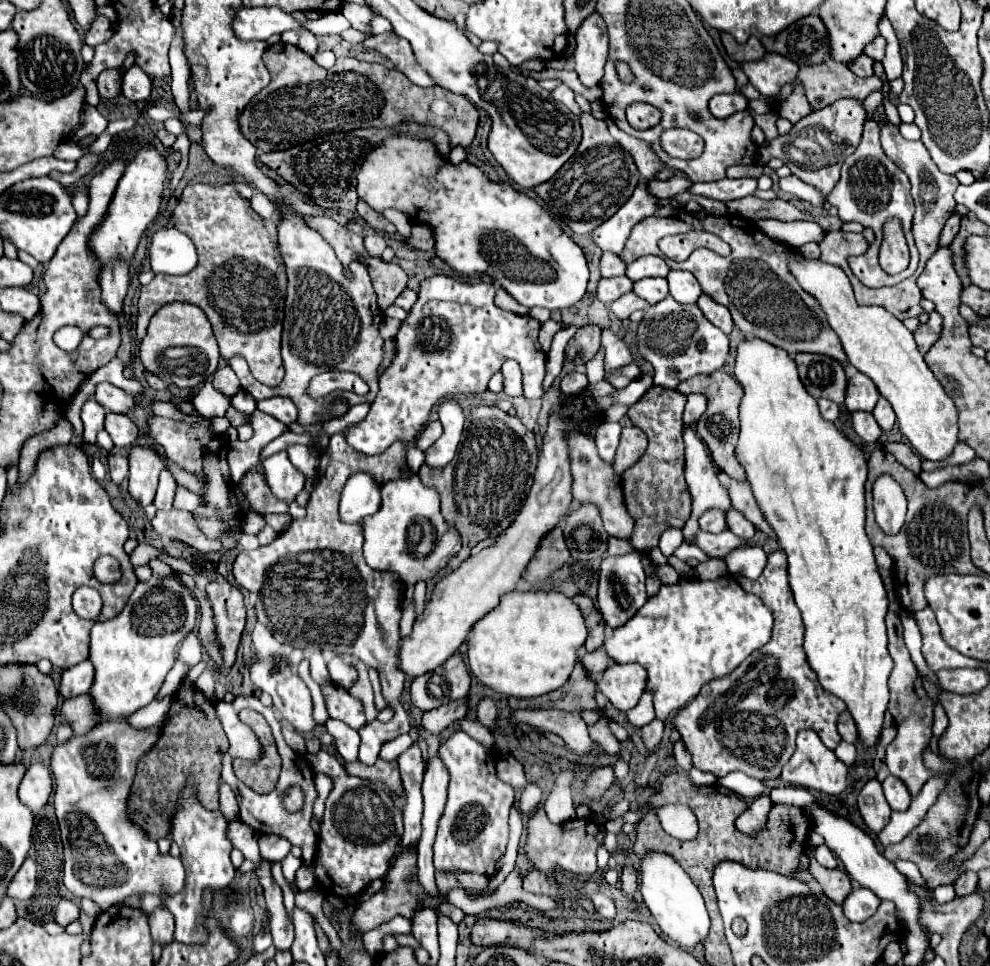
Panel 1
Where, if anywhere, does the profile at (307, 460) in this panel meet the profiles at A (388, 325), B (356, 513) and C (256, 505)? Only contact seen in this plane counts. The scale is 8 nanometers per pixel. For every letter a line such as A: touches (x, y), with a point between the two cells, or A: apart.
A: apart
B: apart
C: apart

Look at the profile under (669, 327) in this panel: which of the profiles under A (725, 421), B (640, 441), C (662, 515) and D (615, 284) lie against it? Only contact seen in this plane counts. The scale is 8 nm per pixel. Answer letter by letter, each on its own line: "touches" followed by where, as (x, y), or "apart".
A: touches (698, 375)
B: apart
C: touches (665, 387)
D: apart

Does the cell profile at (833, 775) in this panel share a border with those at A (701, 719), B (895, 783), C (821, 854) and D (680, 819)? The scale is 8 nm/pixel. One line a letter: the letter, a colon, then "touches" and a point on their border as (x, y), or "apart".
A: touches (795, 745)
B: apart
C: apart
D: apart

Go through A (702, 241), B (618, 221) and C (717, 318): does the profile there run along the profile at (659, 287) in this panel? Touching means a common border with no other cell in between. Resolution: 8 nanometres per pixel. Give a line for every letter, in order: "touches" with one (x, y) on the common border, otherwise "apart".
A: apart
B: apart
C: apart

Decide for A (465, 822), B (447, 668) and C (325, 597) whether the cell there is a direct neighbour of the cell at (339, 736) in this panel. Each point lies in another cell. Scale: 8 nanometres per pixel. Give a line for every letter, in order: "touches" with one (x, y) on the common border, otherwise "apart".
A: apart
B: apart
C: touches (359, 745)

